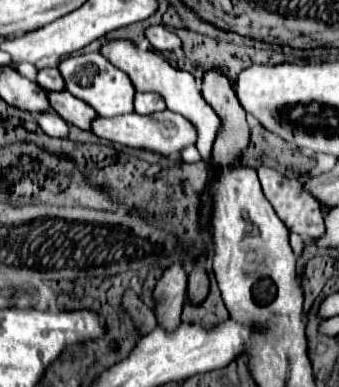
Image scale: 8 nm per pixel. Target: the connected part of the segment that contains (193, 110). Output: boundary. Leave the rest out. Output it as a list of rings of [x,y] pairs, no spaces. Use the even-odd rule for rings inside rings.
[[[103,39],[101,41],[101,53],[115,67],[119,67],[121,71],[125,71],[129,75],[129,79],[133,81],[133,85],[135,85],[137,91],[155,91],[155,93],[159,93],[165,99],[169,111],[183,115],[185,119],[189,119],[197,127],[197,133],[199,133],[197,149],[199,149],[203,161],[209,165],[211,147],[213,147],[213,141],[217,137],[217,131],[219,131],[221,121],[215,115],[215,111],[201,97],[201,91],[197,91],[195,77],[191,73],[187,73],[187,71],[181,71],[181,69],[171,67],[159,53],[155,53],[151,49],[149,51],[141,51],[131,39],[113,39],[113,41]]]

